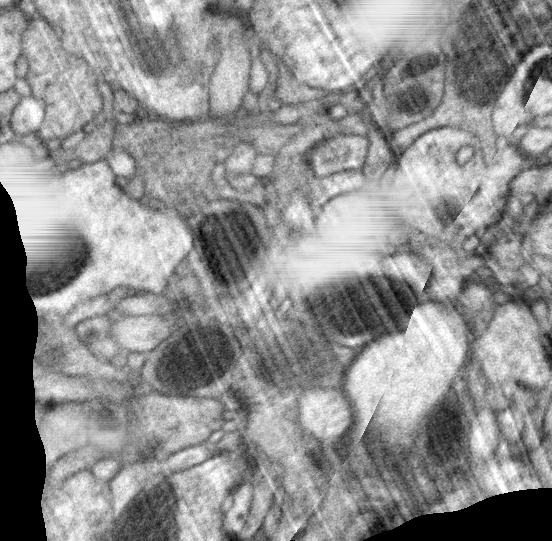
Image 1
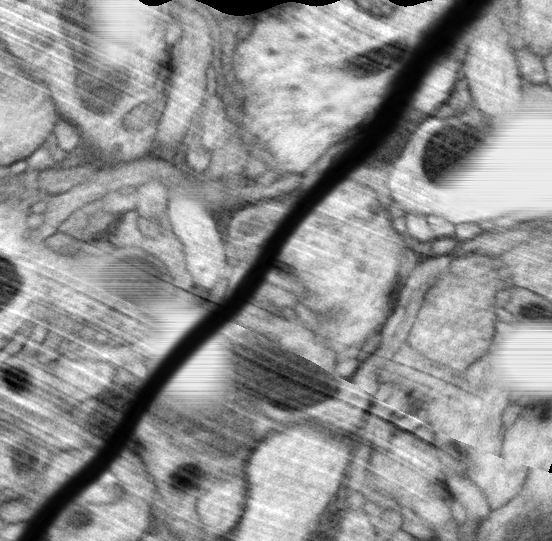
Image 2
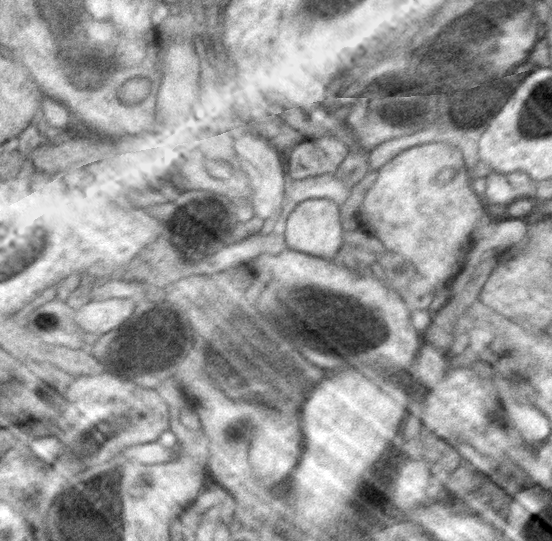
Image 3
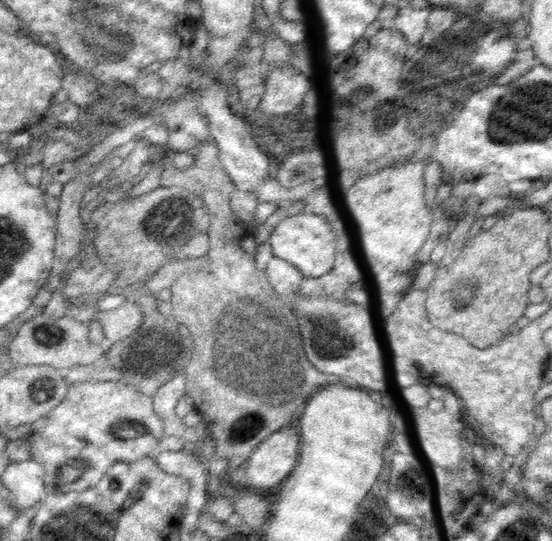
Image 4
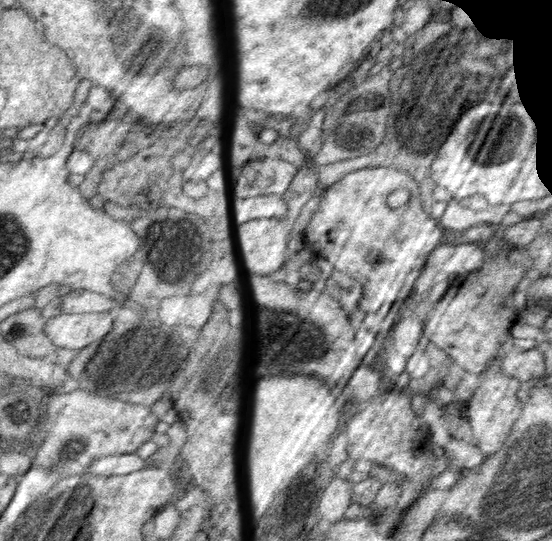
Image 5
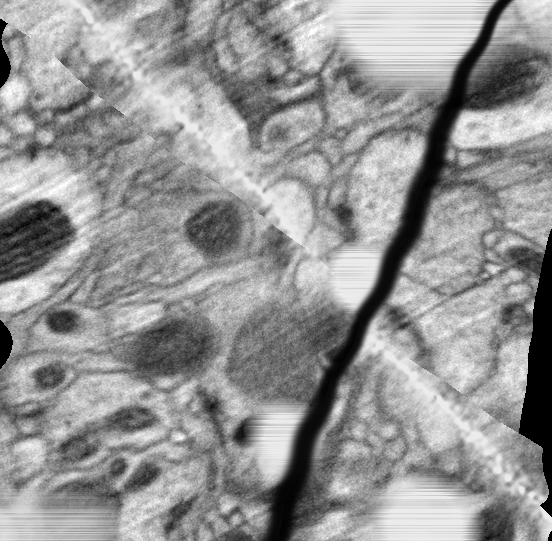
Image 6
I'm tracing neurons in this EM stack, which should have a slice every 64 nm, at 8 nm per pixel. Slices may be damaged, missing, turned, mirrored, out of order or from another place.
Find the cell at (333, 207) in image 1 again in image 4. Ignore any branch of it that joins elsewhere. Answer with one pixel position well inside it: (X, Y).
(305, 241)

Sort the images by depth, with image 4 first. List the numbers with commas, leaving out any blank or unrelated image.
4, 6, 2, 3, 5, 1

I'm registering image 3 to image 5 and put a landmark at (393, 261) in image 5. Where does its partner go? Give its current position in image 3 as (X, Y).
(442, 239)

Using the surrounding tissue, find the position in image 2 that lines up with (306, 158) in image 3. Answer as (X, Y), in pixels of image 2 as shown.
(248, 226)

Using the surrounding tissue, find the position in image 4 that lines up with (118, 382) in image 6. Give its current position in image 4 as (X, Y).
(106, 393)

